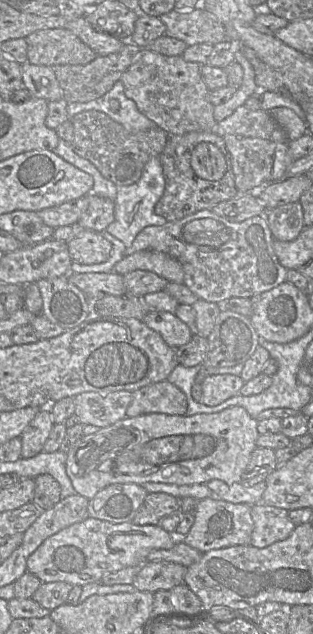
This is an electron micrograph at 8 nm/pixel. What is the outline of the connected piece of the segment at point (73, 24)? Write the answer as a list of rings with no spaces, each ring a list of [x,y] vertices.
[[[85,16],[75,17],[67,21],[65,28],[72,31],[98,56],[107,56],[117,53],[125,42],[114,36],[109,36],[96,31],[85,19]]]

